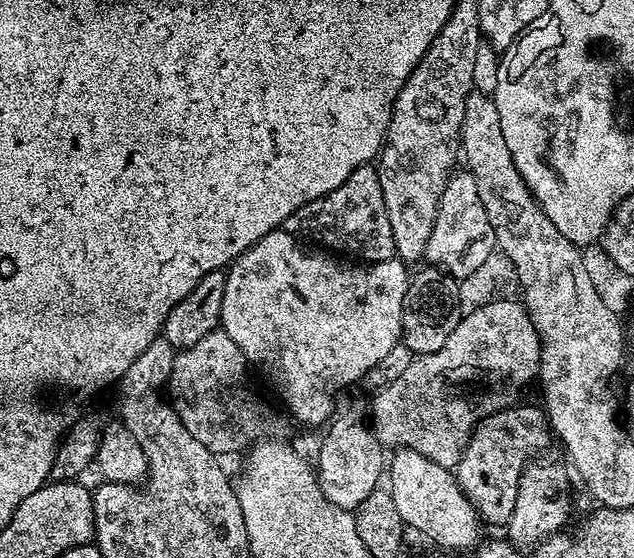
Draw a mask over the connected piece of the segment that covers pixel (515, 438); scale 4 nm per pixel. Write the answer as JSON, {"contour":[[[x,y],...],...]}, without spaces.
{"contour":[[[512,404],[484,418],[471,433],[458,466],[454,467],[453,473],[459,479],[459,486],[475,505],[484,523],[492,522],[502,527],[513,512],[513,504],[517,504],[517,488],[523,467],[529,461],[527,438],[541,437],[543,426],[545,430],[548,425],[546,413],[535,406]]]}

